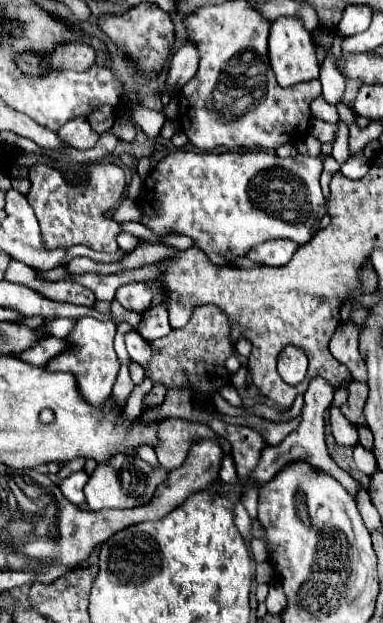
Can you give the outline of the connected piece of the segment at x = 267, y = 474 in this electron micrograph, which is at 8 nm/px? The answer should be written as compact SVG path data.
M313 378L311 384L309 384L309 388L307 388L307 392L303 394L303 400L305 400L305 404L303 404L303 410L301 410L299 428L297 428L295 432L291 432L279 446L275 446L275 448L267 448L267 446L265 446L265 448L263 448L261 458L259 458L259 464L257 464L255 470L251 472L251 478L253 478L255 486L263 486L263 484L269 482L277 472L281 472L281 468L285 468L285 466L291 464L291 462L299 462L299 460L301 460L301 462L311 464L313 468L319 468L319 470L331 474L331 476L333 476L335 480L339 480L339 482L347 488L347 492L355 498L357 492L359 492L359 482L355 482L345 470L341 470L341 468L333 462L333 458L329 456L327 446L325 446L325 436L323 436L325 422L323 422L323 418L325 418L327 408L329 408L331 402L333 402L333 388L329 388L329 384L325 384L325 380Z

